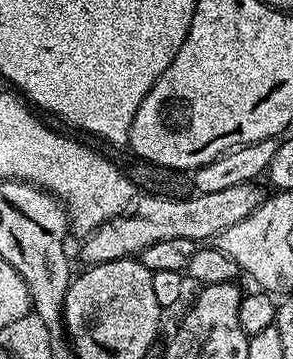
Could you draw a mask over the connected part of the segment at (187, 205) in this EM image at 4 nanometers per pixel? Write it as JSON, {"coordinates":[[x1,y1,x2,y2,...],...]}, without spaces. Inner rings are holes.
{"coordinates":[[258,183,232,186,230,190,217,190,214,194,204,192,192,194,186,200,170,200,164,196,138,197,137,203,122,216,115,216,100,228,93,229,83,244,83,264,104,264,110,260,126,260,141,254,153,242,185,238,196,242,207,242,220,236,229,226,241,222,261,206,265,192,259,189]]}

